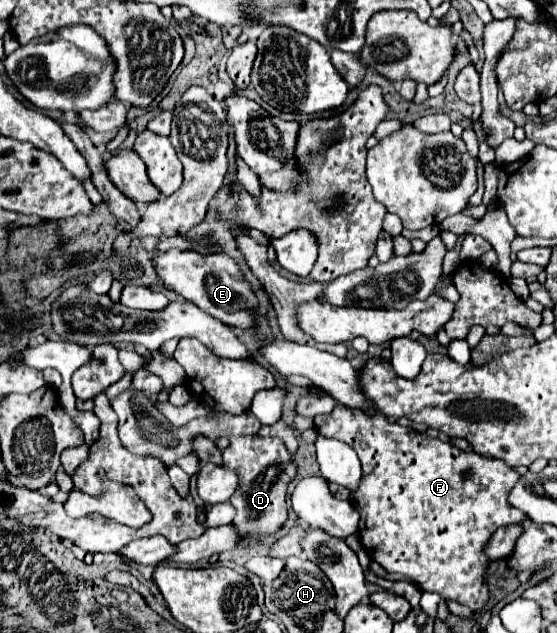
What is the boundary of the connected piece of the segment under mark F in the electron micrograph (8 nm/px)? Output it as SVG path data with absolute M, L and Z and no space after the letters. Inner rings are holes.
M336 405L334 413L320 415L314 421L320 435L348 443L360 457L362 479L352 495L352 505L360 513L360 543L366 553L388 573L414 579L422 591L434 591L472 611L482 609L490 597L484 581L488 567L484 545L500 525L524 521L524 513L512 509L506 501L508 489L512 489L520 475L500 459L484 457L474 451L466 453L452 443L428 437L412 427L390 423L384 415L368 417L366 413L356 413L356 409ZM464 473L472 473L472 477L466 479Z

